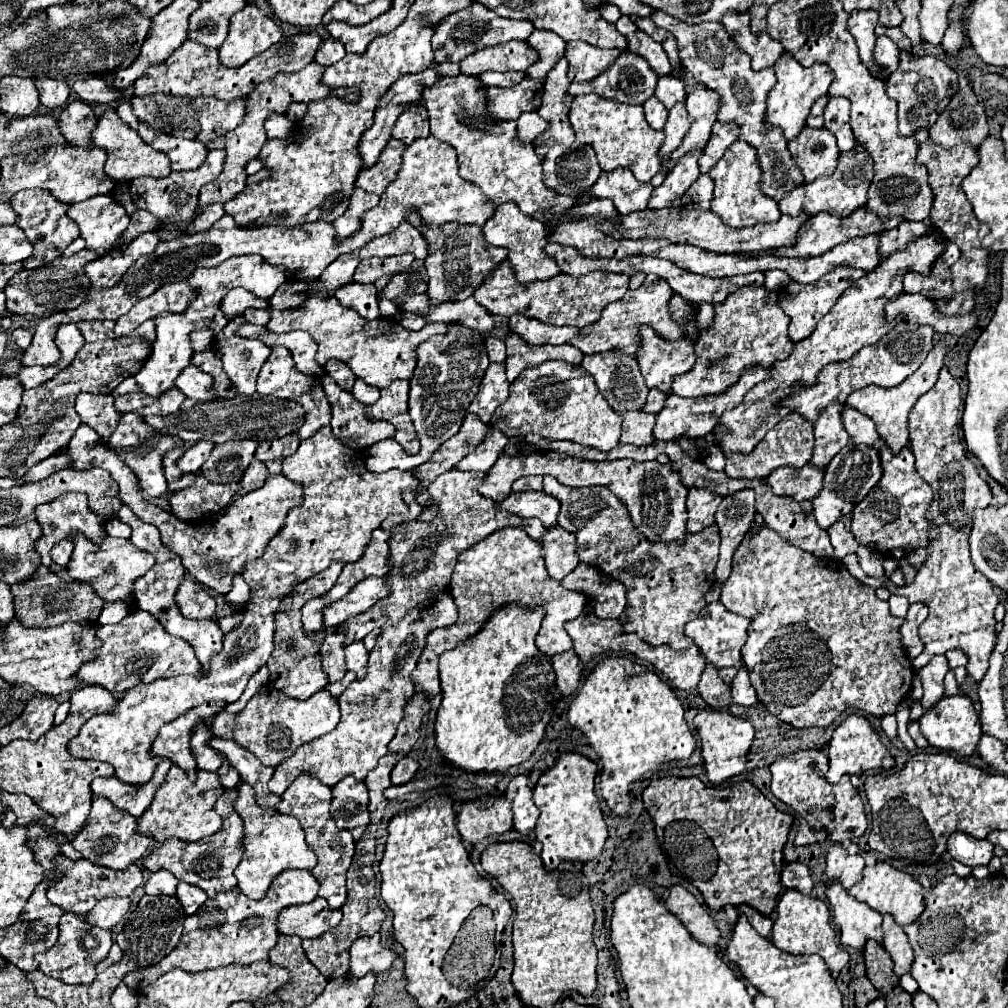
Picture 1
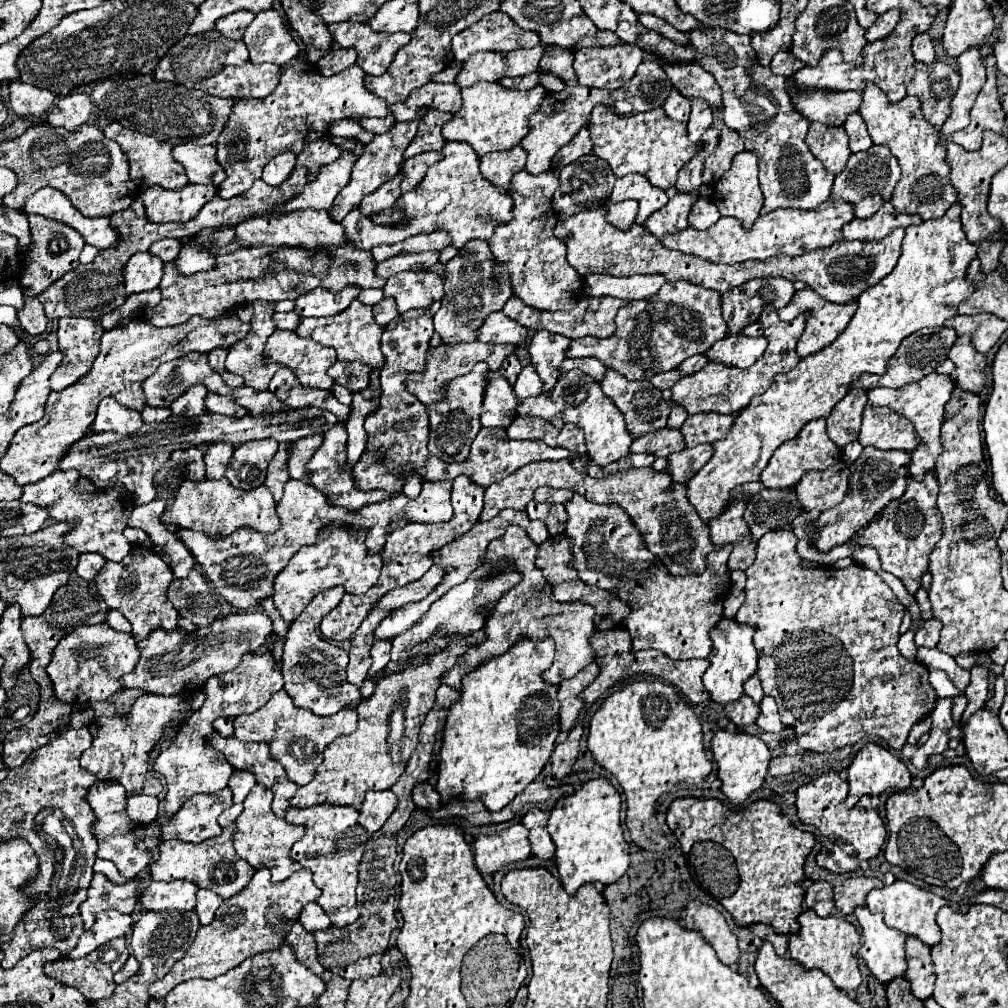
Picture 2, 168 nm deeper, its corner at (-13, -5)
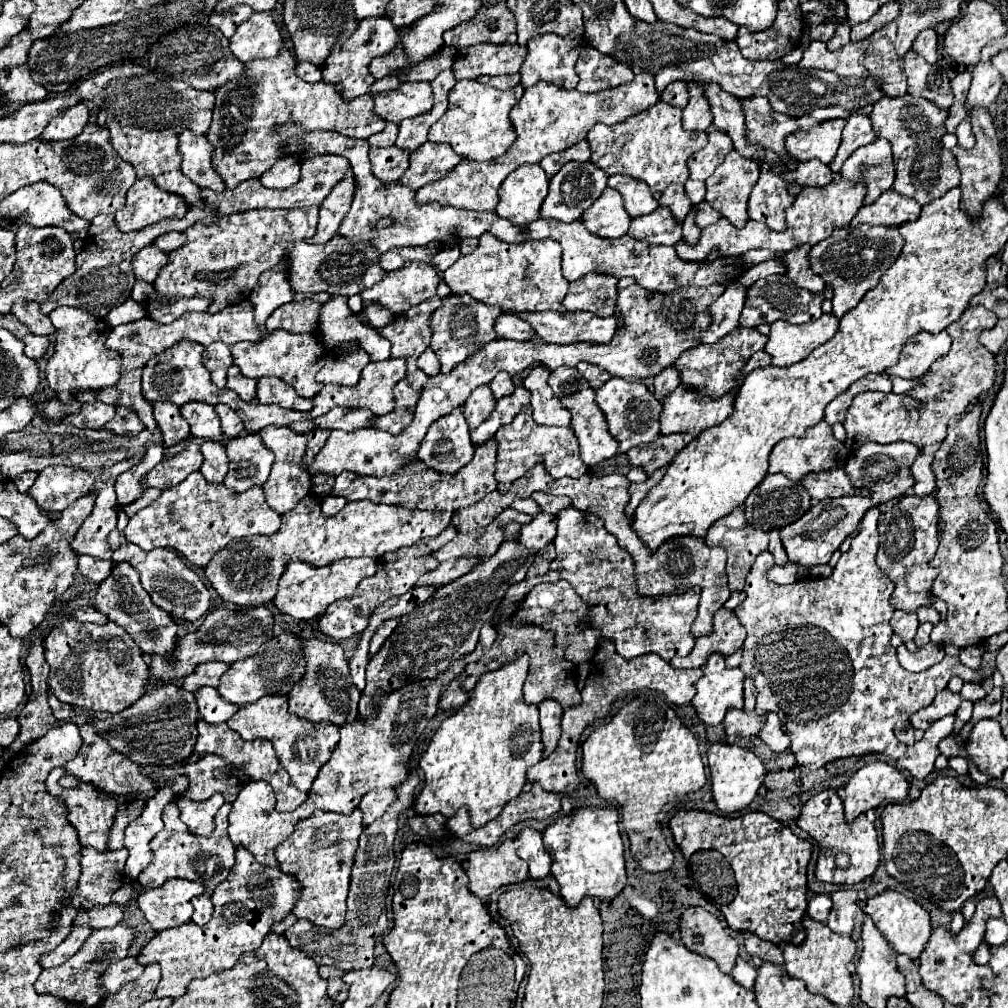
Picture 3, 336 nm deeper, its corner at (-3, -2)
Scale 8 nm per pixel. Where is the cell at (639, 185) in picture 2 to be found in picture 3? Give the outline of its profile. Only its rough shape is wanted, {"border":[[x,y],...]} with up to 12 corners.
{"border":[[623,174],[609,176],[609,186],[623,196],[631,218],[659,206],[647,184]]}

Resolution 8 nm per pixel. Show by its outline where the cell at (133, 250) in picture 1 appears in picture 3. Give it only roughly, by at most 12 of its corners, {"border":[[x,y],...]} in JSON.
{"border":[[183,232],[161,234],[153,244],[173,252],[187,242]]}

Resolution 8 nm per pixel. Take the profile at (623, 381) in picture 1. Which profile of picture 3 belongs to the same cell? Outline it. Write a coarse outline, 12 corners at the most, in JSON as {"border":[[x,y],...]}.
{"border":[[611,378],[595,402],[619,452],[653,442],[663,406],[643,382]]}

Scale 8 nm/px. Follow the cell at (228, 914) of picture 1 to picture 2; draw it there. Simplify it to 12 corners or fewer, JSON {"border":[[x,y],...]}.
{"border":[[263,867],[163,979],[215,979],[257,953],[279,949],[321,889],[309,869],[279,885]]}

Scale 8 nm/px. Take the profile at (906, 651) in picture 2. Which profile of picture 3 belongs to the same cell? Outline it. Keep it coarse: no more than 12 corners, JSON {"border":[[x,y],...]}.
{"border":[[930,642],[913,654],[901,644],[899,662],[905,670],[923,672],[945,656]]}

